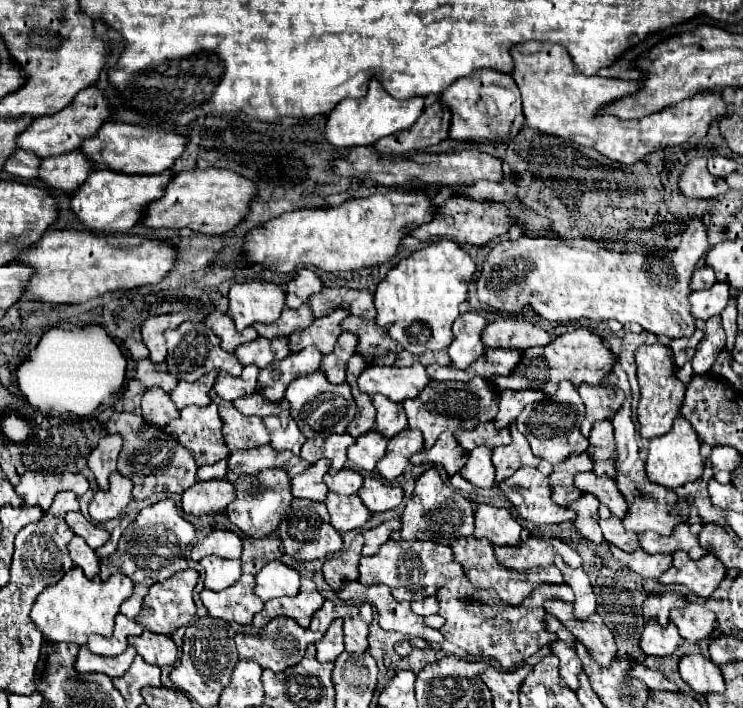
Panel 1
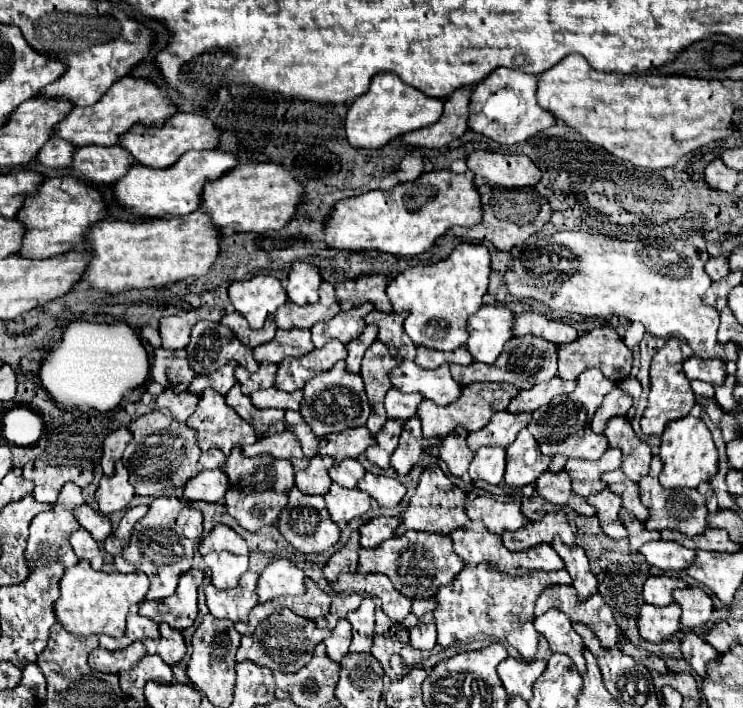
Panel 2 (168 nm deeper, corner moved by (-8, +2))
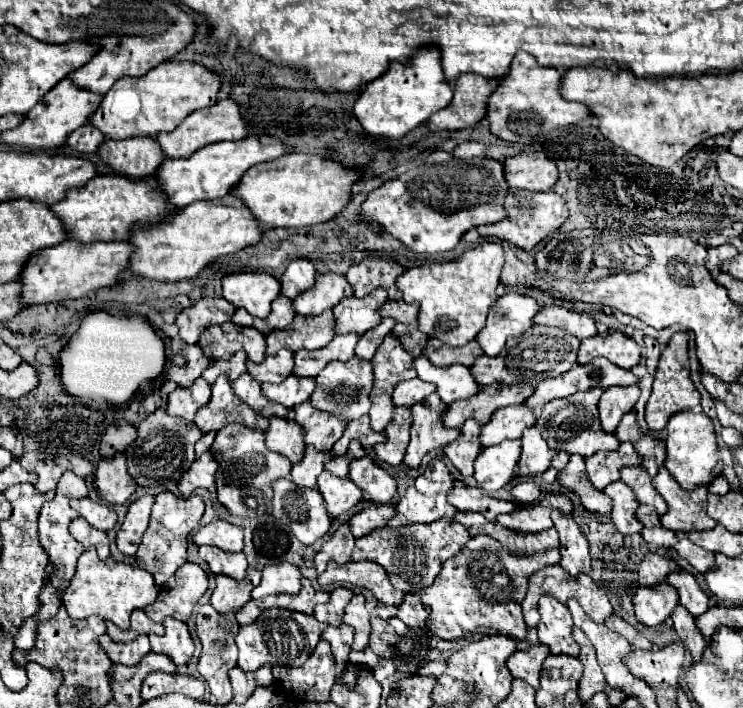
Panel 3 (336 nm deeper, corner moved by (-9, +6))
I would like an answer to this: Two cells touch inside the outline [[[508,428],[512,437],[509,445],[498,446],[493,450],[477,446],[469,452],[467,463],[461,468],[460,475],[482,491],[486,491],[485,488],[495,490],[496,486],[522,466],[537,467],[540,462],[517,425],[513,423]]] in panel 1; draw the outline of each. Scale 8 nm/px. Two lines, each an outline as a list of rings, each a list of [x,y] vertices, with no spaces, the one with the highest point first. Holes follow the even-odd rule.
[[[513,423],[508,428],[510,428],[512,441],[509,445],[498,446],[492,450],[492,461],[496,468],[496,486],[510,478],[522,466],[537,467],[540,462],[517,425]]]
[[[477,446],[469,452],[467,463],[461,468],[460,475],[473,486],[486,491],[485,488],[496,488],[496,468],[492,461],[492,450]]]

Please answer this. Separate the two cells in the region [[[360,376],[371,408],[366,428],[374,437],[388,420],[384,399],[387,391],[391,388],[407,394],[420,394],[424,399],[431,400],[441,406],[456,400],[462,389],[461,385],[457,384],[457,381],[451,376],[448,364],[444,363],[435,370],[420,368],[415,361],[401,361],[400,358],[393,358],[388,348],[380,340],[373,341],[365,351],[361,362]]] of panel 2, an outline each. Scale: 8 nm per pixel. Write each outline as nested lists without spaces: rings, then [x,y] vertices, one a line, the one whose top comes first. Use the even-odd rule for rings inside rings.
[[[380,340],[373,341],[363,355],[360,376],[371,408],[366,421],[366,428],[371,436],[375,437],[388,420],[384,399],[387,391],[392,388],[389,374],[400,362],[400,358],[393,358]]]
[[[402,361],[389,374],[389,380],[392,388],[407,394],[420,394],[441,406],[456,400],[462,389],[451,376],[446,363],[431,370],[420,368],[415,361]]]

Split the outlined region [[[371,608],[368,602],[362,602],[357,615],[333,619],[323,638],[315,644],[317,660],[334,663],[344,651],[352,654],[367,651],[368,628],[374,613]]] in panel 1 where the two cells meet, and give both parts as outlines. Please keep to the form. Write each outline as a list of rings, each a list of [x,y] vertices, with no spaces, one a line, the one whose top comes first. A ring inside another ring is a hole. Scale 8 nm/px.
[[[362,602],[355,616],[346,616],[344,619],[344,648],[345,651],[355,654],[367,651],[368,628],[373,620],[371,605]]]
[[[344,618],[331,621],[323,638],[316,642],[316,657],[320,662],[335,662],[344,648]]]

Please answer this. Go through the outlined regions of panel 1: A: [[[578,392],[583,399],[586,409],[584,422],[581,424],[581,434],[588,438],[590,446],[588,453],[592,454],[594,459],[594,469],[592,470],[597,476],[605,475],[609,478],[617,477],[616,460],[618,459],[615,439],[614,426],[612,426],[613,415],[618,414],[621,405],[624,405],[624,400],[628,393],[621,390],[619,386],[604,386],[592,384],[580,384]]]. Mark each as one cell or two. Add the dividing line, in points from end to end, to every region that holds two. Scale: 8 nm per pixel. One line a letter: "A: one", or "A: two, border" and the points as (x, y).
A: two, border (611, 419), (607, 418), (598, 421), (591, 428), (588, 437)

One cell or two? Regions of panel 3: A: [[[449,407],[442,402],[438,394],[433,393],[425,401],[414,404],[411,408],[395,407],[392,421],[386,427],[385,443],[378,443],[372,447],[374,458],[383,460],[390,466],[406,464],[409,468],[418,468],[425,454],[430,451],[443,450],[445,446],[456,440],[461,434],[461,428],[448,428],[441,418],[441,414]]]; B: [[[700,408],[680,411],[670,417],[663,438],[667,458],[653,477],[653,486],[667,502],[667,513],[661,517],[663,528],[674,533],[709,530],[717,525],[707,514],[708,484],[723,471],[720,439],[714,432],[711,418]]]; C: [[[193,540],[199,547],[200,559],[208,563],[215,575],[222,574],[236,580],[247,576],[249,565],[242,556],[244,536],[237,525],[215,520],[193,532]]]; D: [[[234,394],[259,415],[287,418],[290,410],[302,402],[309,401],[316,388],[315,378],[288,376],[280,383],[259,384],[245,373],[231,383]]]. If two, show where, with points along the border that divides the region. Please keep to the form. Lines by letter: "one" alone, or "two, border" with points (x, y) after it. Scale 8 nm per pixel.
A: two, border (411, 408), (410, 437), (404, 452), (403, 462)
B: two, border (664, 465), (673, 479), (683, 488), (692, 490), (698, 485), (706, 487)
C: two, border (199, 547), (202, 544), (207, 544), (226, 551), (241, 552)
D: two, border (262, 385), (261, 391), (269, 399), (282, 403), (290, 409)

